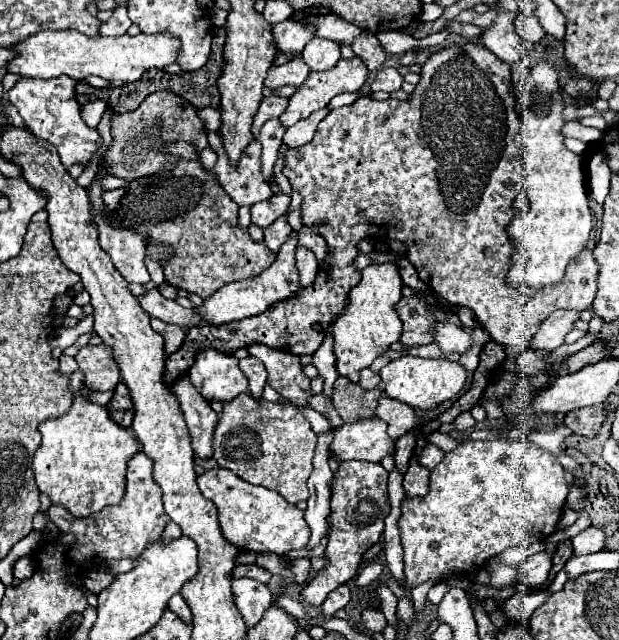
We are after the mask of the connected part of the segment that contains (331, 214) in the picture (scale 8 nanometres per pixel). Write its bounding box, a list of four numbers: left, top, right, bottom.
[166,43,600,383]

